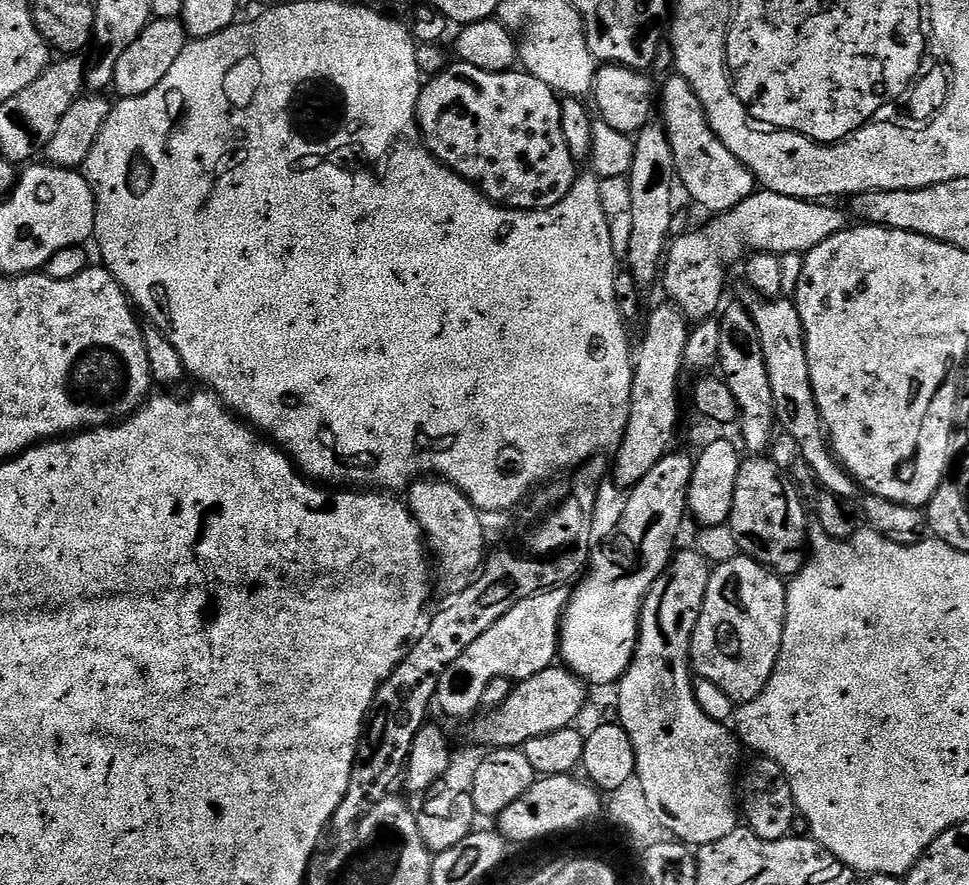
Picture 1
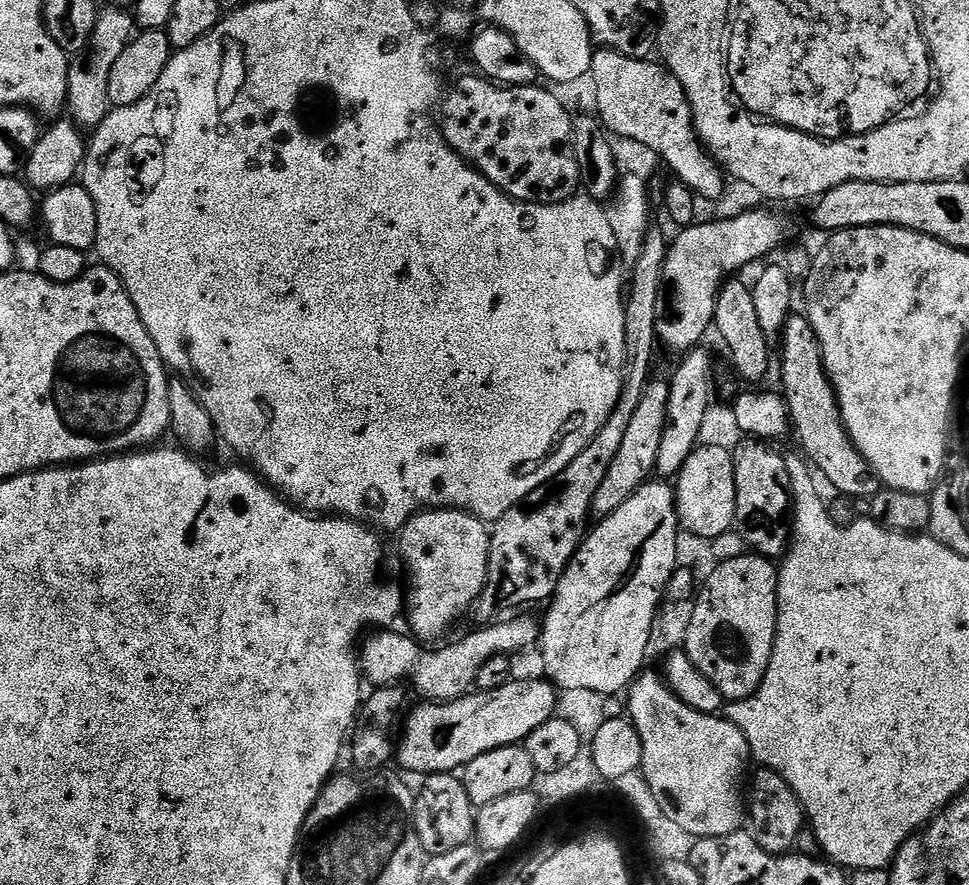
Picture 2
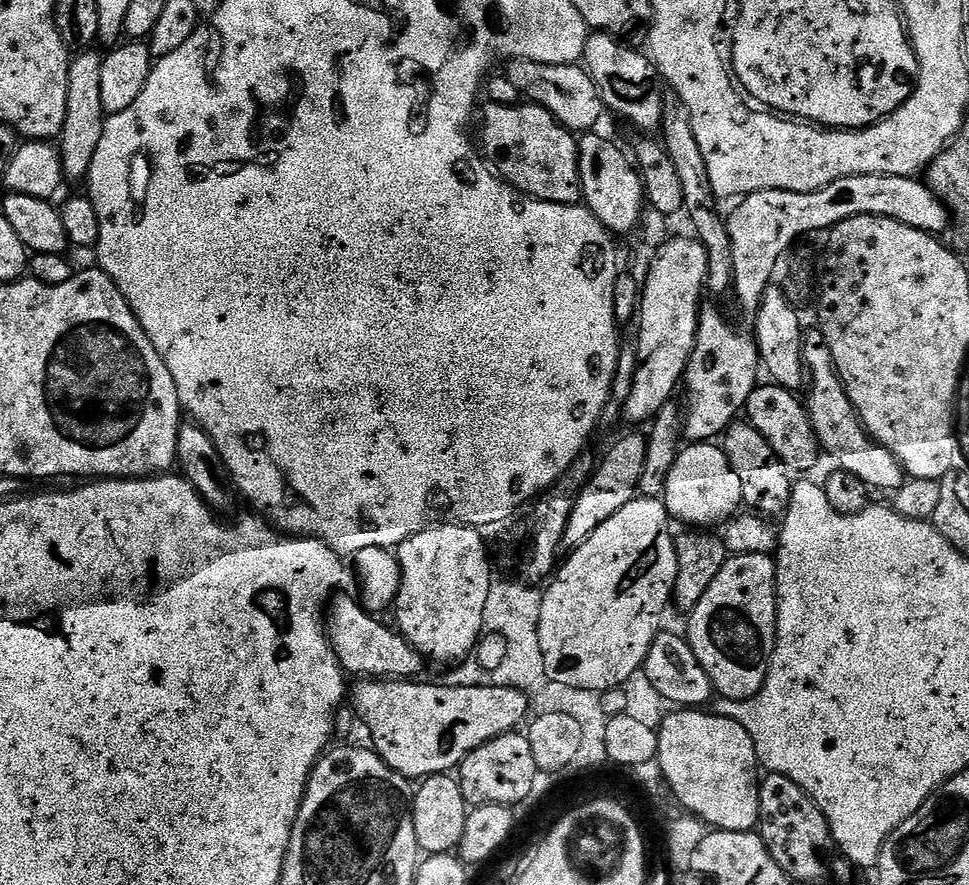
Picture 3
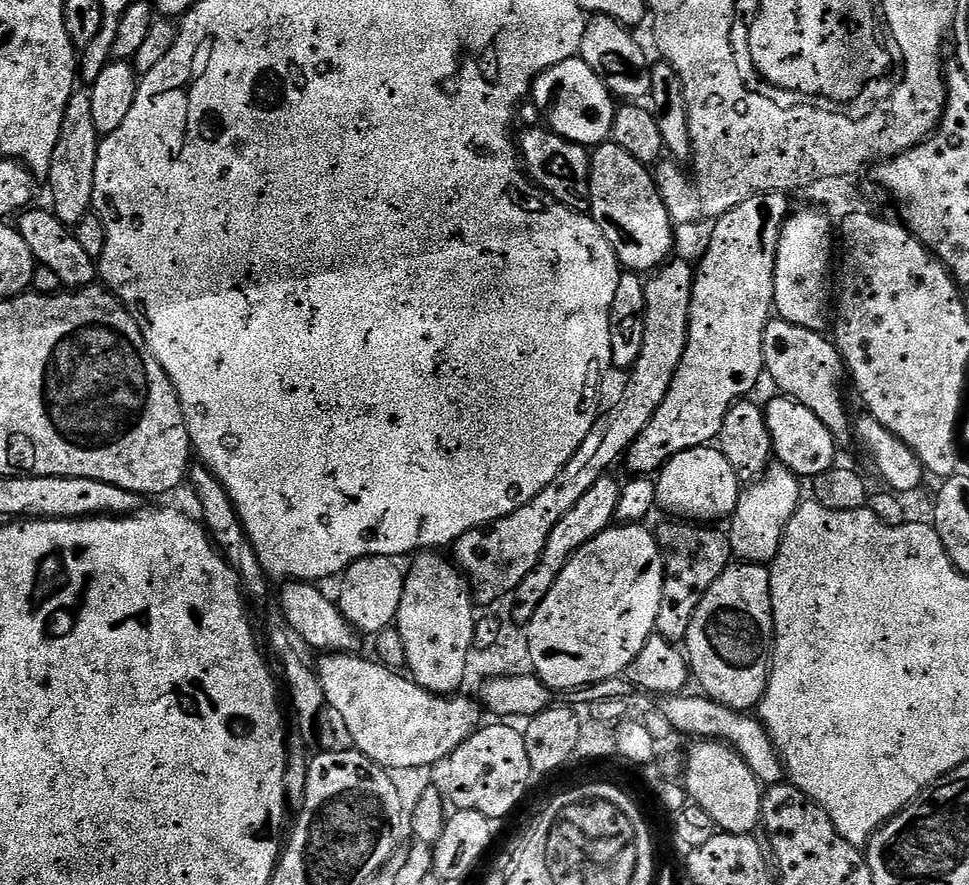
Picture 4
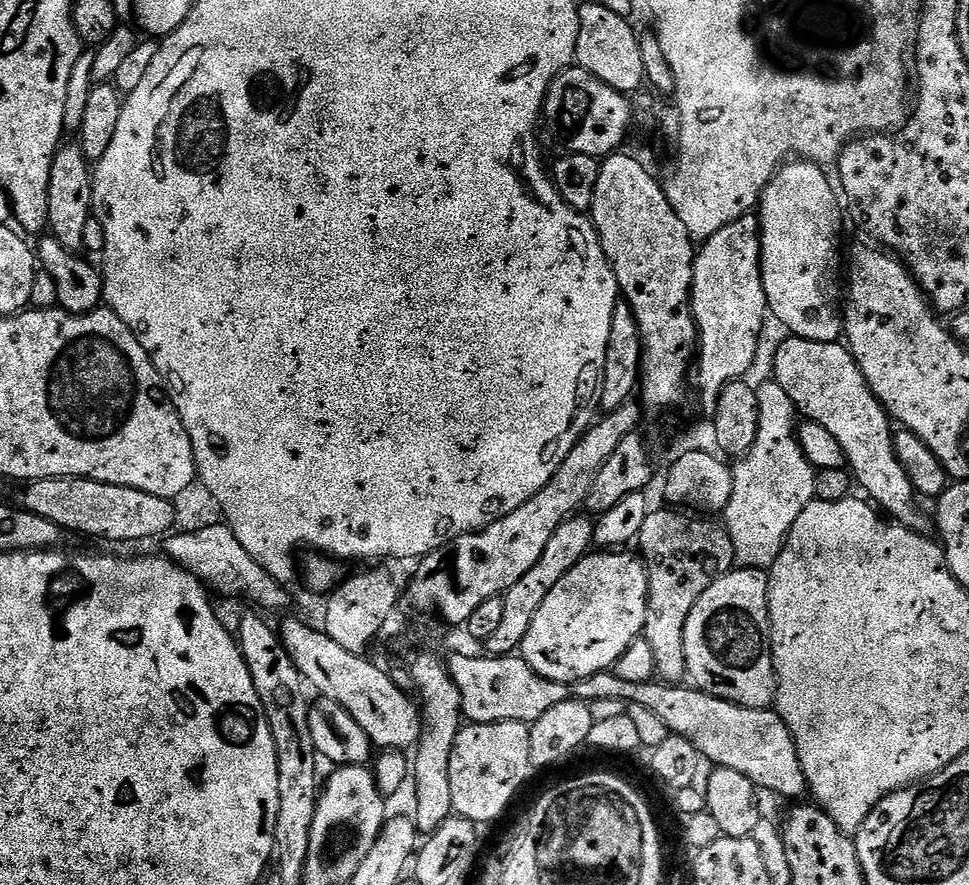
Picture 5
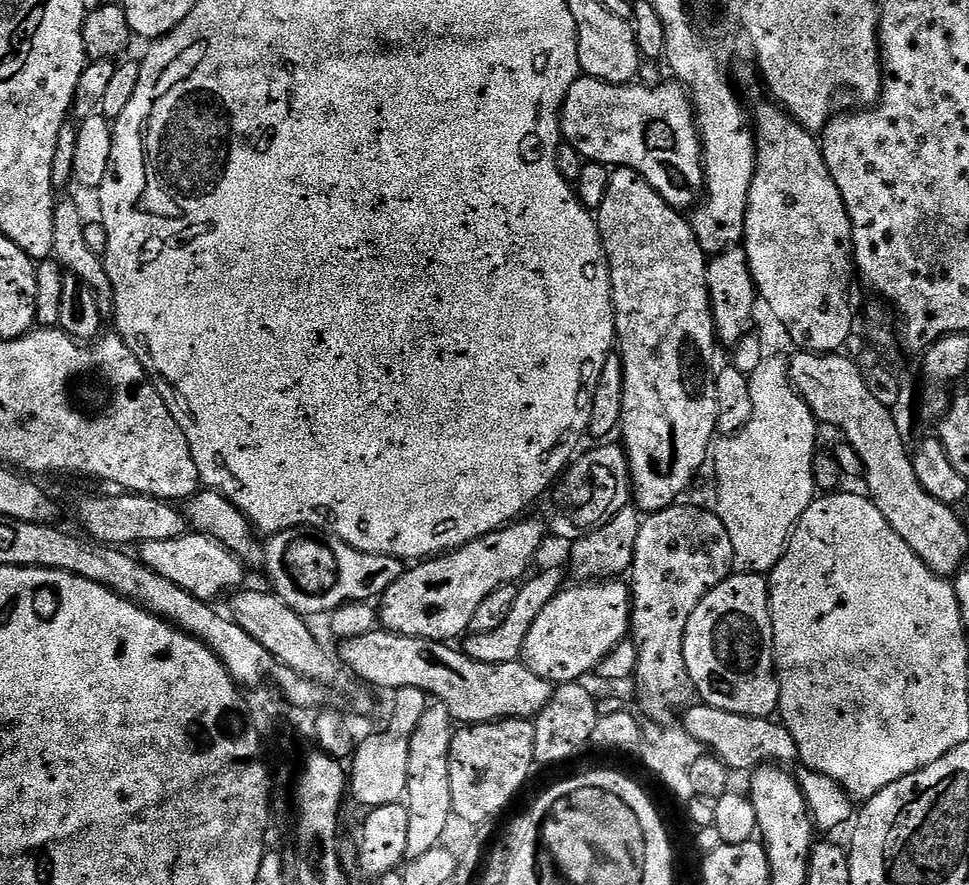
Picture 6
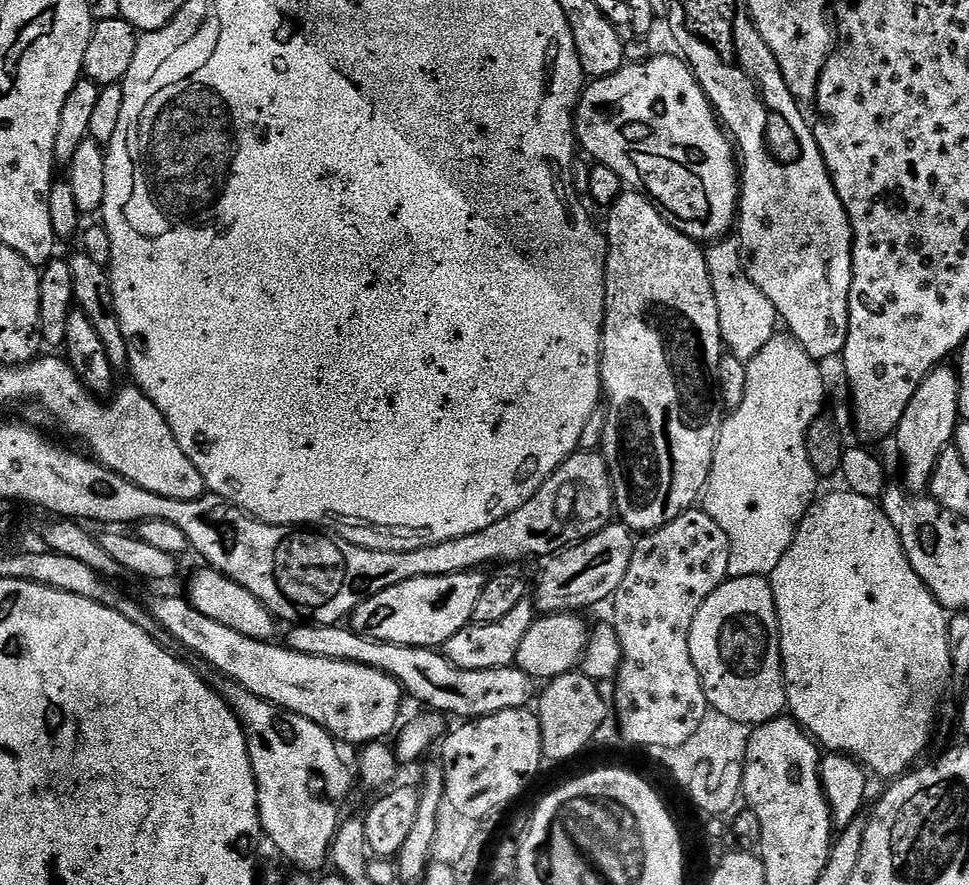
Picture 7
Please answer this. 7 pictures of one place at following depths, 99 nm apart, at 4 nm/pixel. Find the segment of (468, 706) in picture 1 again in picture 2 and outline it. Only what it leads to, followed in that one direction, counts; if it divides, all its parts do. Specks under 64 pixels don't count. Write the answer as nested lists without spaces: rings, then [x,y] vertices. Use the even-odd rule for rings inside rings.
[[[520,616],[517,620],[503,620],[480,626],[477,632],[472,632],[437,652],[427,652],[423,643],[417,642],[408,634],[403,636],[400,632],[388,632],[392,630],[373,631],[363,641],[358,652],[363,679],[367,683],[369,680],[372,686],[392,686],[397,682],[404,682],[400,680],[408,679],[428,702],[462,698],[473,691],[478,670],[482,670],[482,662],[486,662],[486,658],[520,653],[537,643],[537,621],[535,624],[528,616]]]

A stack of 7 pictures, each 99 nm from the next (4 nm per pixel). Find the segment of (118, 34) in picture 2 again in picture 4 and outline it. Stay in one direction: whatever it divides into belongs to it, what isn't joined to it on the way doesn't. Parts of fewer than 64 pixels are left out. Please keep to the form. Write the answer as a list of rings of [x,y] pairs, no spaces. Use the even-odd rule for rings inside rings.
[[[73,91],[62,118],[62,130],[58,134],[58,146],[54,146],[54,158],[46,183],[52,187],[51,211],[63,224],[75,226],[82,222],[92,211],[94,198],[94,166],[98,162],[101,134],[94,126],[93,107],[90,106],[91,95],[87,91]]]

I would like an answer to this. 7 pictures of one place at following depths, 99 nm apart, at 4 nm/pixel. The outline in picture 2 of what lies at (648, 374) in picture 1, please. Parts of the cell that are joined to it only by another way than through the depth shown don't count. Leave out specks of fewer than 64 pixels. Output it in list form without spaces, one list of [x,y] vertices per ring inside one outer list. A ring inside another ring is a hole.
[[[649,379],[648,389],[642,394],[642,402],[638,402],[638,406],[634,409],[634,418],[630,418],[630,426],[622,438],[622,447],[618,449],[606,478],[602,478],[602,486],[598,486],[598,494],[594,494],[593,517],[603,518],[614,514],[614,510],[618,510],[622,502],[626,502],[643,484],[653,479],[658,446],[662,442],[662,430],[666,426],[667,401],[668,380]]]

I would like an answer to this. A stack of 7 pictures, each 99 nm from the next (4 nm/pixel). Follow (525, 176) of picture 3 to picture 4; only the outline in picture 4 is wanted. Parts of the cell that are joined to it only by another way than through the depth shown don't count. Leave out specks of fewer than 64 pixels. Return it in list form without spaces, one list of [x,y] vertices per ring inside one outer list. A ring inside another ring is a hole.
[[[547,127],[532,128],[519,133],[518,151],[522,167],[536,187],[549,192],[562,206],[575,212],[587,213],[590,205],[590,166],[592,158],[589,149],[583,144],[575,144]]]

